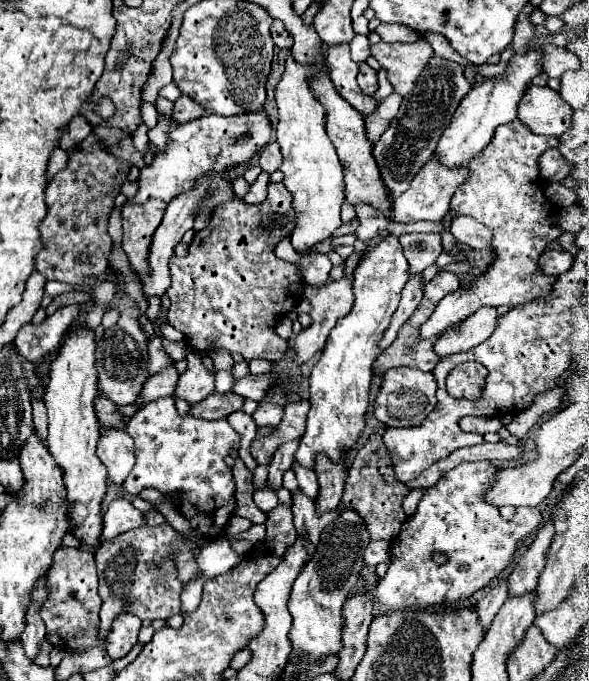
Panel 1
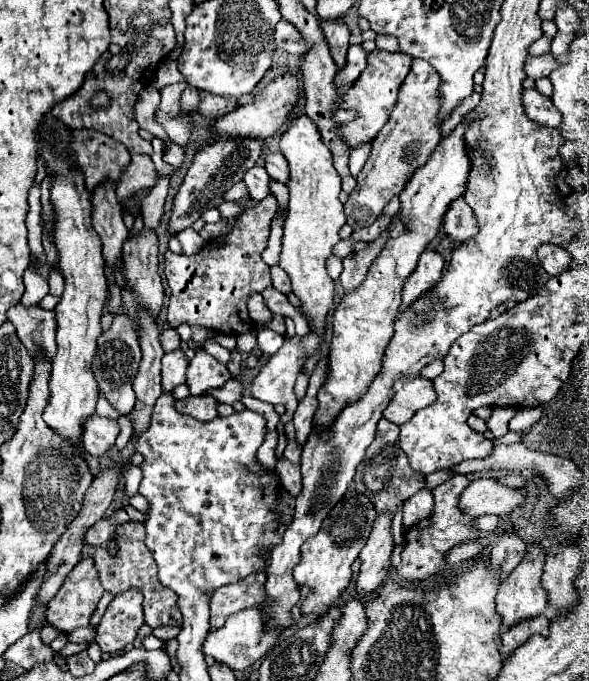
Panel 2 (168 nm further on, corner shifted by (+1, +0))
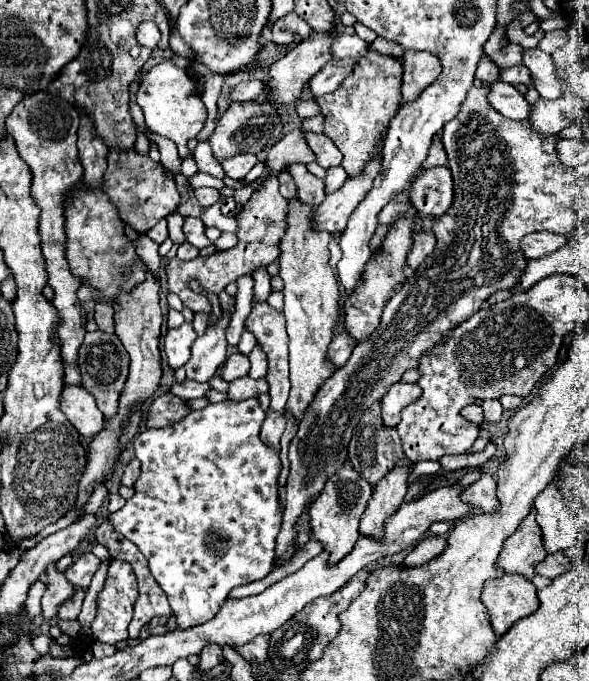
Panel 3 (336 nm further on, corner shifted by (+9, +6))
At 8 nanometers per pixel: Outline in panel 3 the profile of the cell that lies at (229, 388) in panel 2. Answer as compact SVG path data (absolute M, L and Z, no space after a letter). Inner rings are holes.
M182 381L182 383L174 383L170 387L170 393L188 401L188 399L196 399L196 397L204 397L206 393L210 391L210 385L208 383L198 383L198 381Z

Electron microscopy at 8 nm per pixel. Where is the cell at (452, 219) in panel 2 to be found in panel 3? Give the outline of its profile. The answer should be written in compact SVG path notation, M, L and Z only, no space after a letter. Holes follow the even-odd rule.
M446 165L430 167L416 177L410 189L410 201L420 213L438 217L452 203L452 175Z

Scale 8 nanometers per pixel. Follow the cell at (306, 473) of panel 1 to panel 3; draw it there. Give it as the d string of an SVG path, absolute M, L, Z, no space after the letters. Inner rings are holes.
M254 299L252 301L252 313L248 315L246 319L246 329L256 337L256 343L258 347L266 353L268 357L268 375L266 375L266 381L268 381L268 393L270 393L270 409L278 411L278 413L284 413L284 405L286 405L286 399L288 399L288 391L290 391L290 379L288 379L288 339L286 339L286 329L284 329L284 319L282 319L282 313L272 309L266 301L258 301Z

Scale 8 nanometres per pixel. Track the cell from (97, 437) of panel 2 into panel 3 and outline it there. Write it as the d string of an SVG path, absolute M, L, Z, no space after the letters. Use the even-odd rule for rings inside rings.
M64 385L60 395L60 411L84 437L92 437L104 427L104 415L98 411L94 397L80 385Z

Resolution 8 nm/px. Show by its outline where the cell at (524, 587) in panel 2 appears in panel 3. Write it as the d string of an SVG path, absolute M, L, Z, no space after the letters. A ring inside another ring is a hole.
M532 507L516 533L506 539L502 555L498 557L498 567L506 573L518 573L526 579L536 575L534 565L546 557L546 549L542 543L542 531L536 523L536 509Z

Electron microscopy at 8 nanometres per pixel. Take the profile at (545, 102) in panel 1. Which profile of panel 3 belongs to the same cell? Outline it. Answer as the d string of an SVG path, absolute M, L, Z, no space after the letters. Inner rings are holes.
M502 81L490 85L488 103L508 119L526 119L526 115L530 115L530 105L526 103L524 95Z

